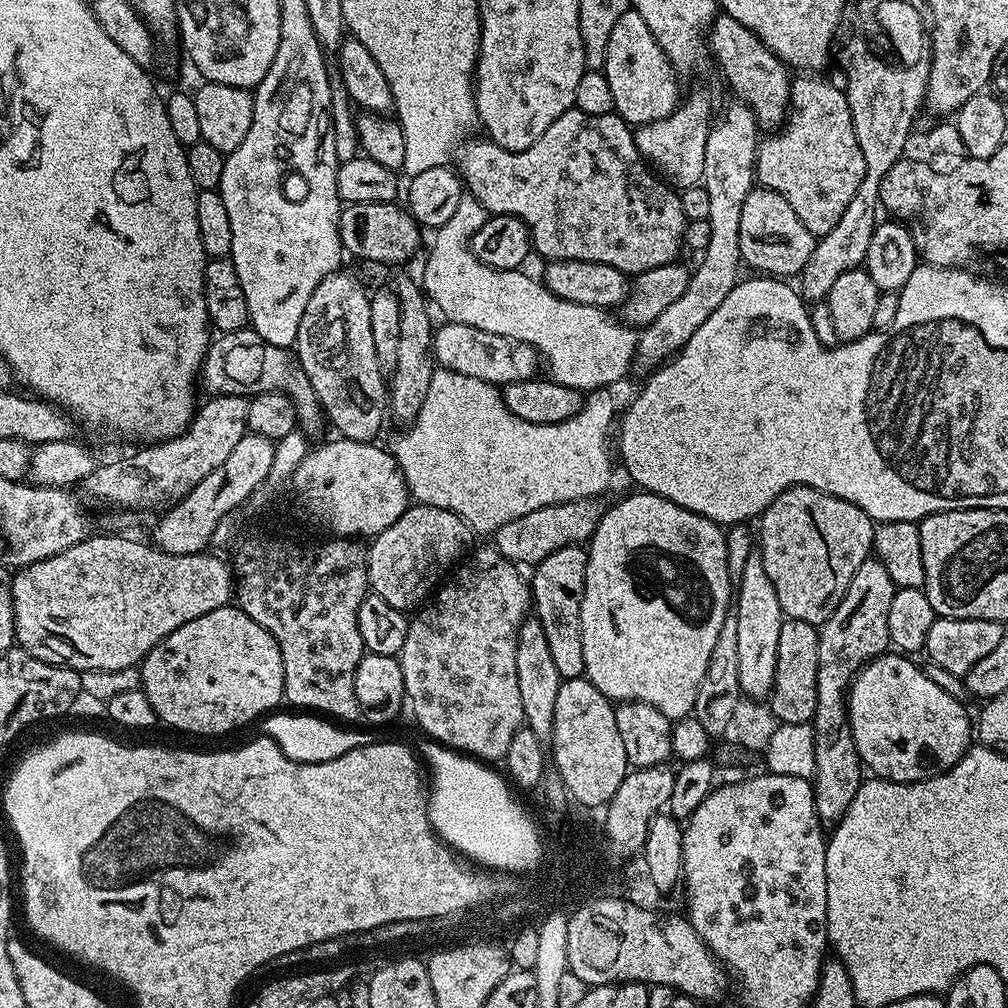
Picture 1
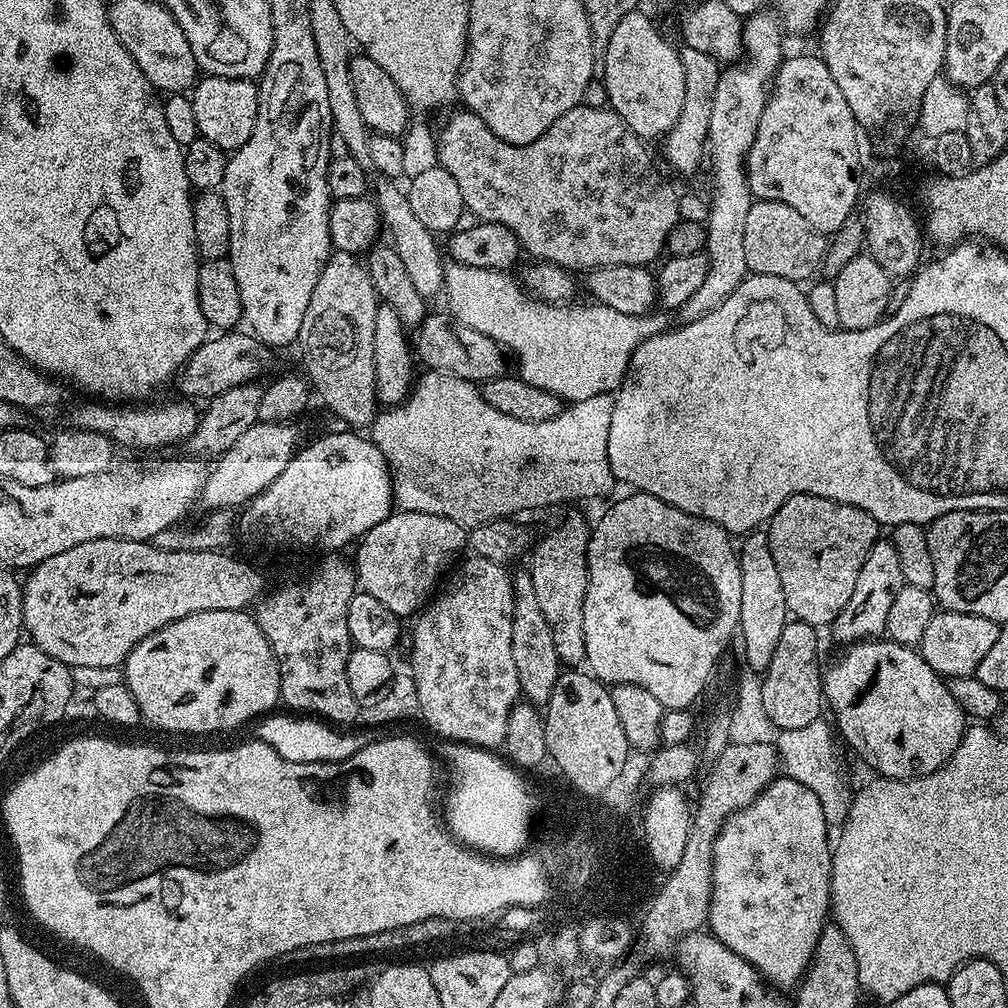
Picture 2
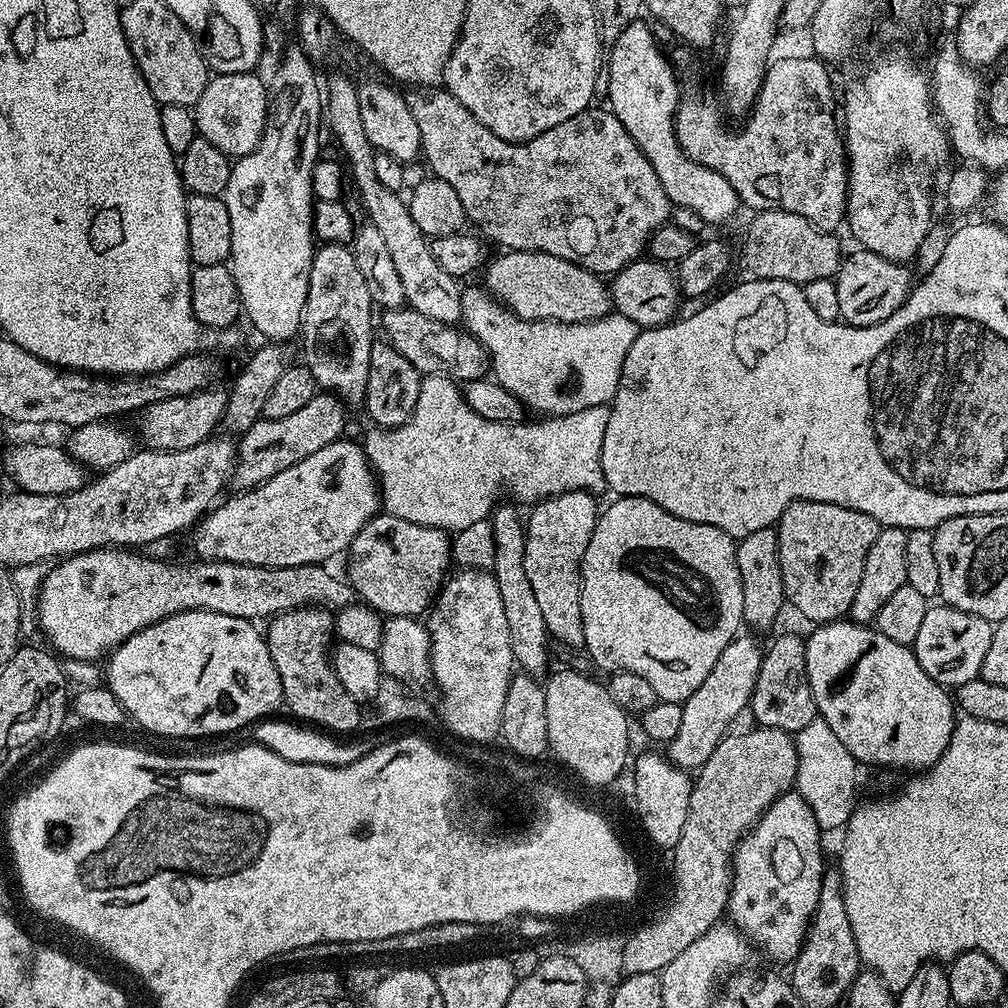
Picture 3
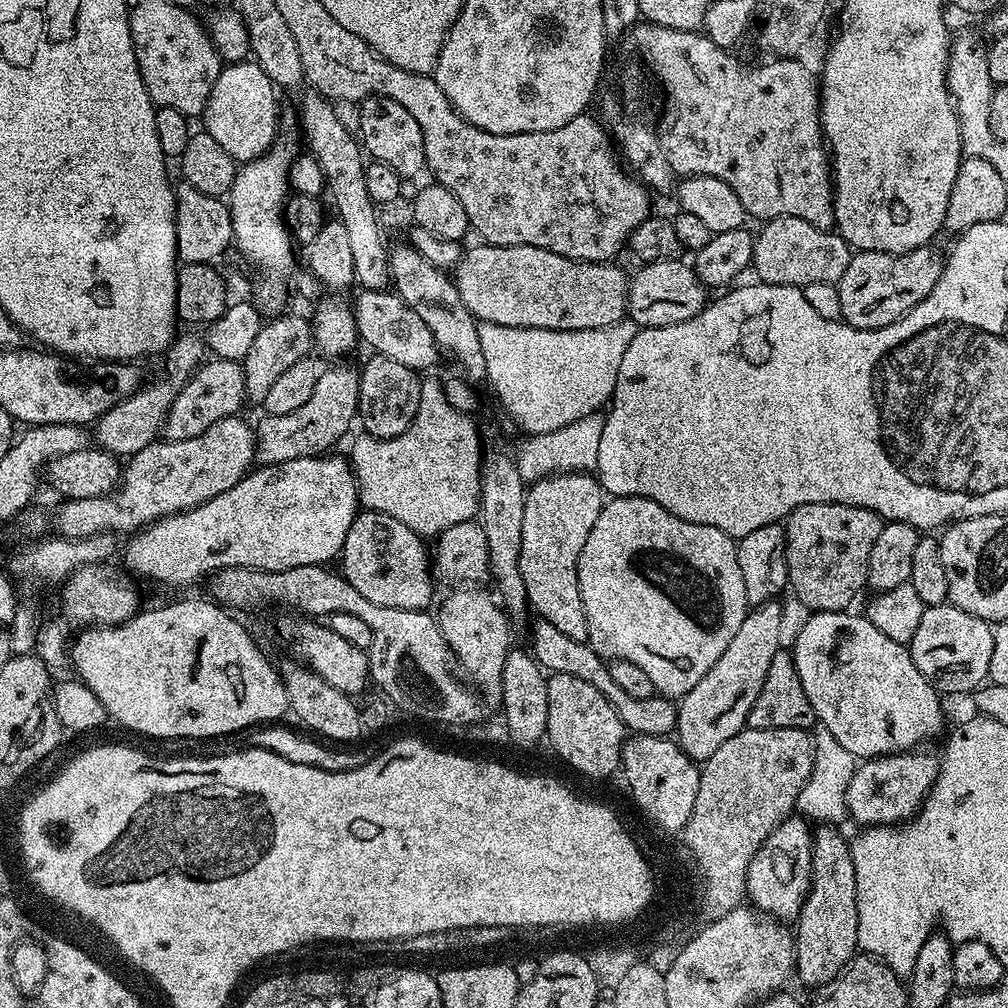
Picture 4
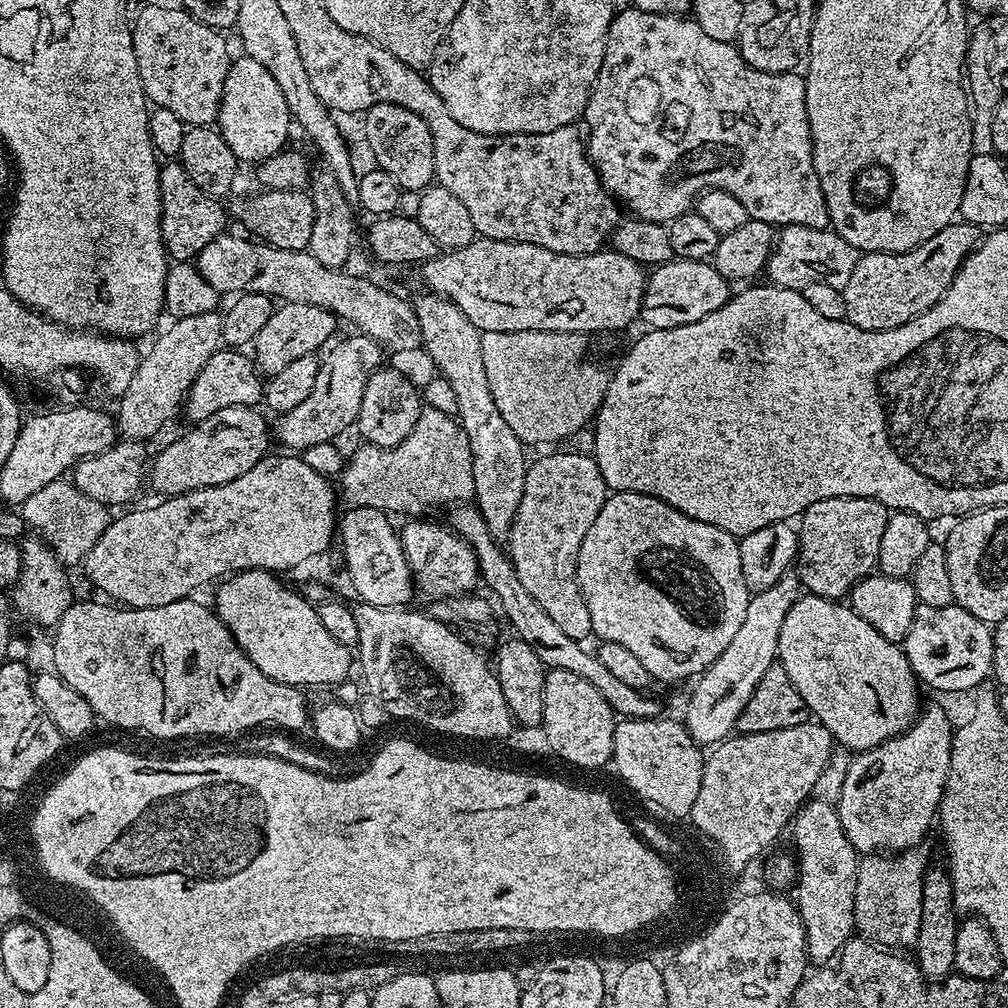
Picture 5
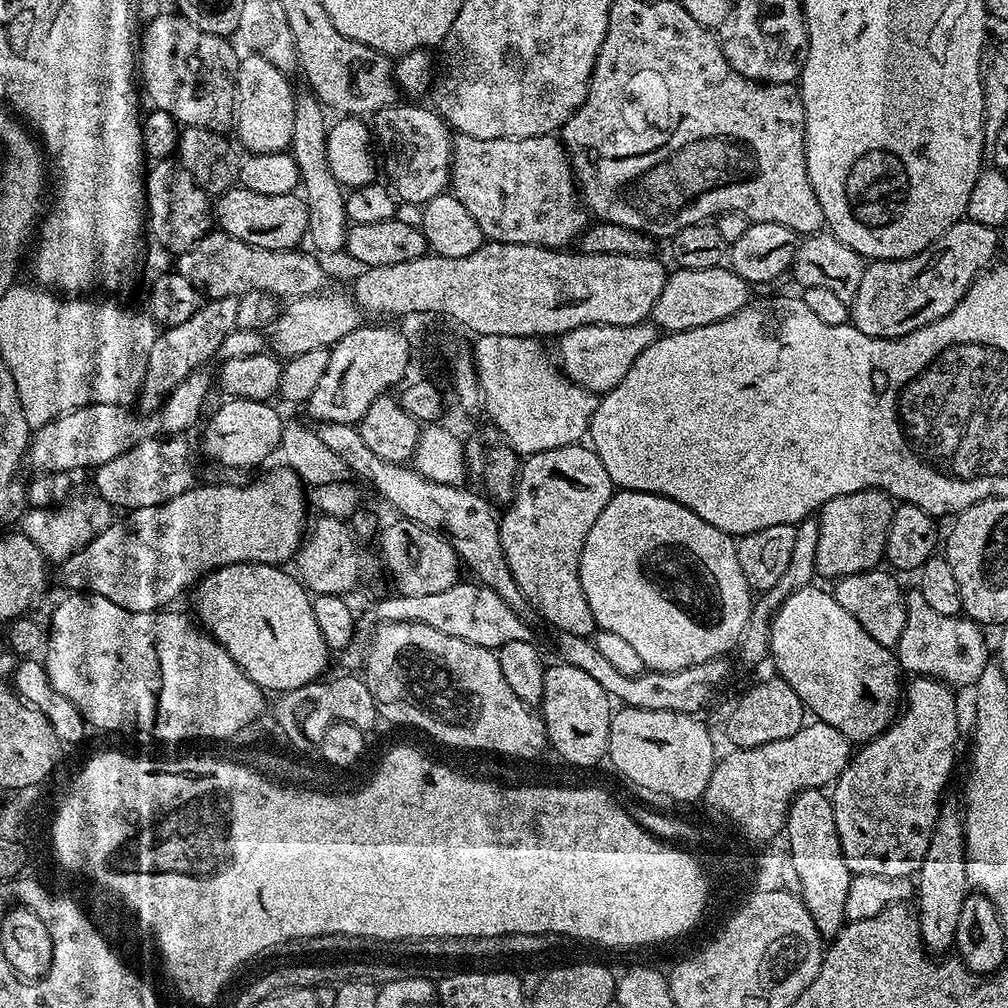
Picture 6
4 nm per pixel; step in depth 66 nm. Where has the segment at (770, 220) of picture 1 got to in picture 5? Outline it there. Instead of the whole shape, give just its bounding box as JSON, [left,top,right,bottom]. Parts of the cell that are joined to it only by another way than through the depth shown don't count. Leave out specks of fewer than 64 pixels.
[766,224,861,290]

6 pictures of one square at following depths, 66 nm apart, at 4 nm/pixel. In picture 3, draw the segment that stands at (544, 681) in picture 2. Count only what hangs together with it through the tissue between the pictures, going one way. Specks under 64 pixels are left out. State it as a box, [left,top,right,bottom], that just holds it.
[490,503,550,678]

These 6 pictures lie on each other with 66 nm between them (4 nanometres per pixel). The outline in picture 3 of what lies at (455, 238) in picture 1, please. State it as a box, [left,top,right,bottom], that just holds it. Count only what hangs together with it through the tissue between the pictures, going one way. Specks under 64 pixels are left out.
[460,286,642,418]

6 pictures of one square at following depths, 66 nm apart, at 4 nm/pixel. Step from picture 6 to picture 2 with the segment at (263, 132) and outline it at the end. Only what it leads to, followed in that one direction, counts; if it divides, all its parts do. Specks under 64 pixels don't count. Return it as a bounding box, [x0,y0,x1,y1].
[190,76,260,154]

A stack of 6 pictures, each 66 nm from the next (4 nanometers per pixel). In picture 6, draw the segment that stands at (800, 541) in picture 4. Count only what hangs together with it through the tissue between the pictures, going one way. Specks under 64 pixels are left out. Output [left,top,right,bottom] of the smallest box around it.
[815,488,893,582]

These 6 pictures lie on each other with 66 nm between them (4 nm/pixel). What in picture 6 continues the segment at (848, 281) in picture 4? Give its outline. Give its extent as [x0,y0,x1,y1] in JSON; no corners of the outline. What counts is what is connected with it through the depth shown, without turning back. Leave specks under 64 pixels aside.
[850,218,997,340]

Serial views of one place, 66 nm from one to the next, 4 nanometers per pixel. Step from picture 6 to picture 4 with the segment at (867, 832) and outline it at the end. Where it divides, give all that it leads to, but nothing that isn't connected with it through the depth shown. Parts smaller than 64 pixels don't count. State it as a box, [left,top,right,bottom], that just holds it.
[846,747,940,826]

